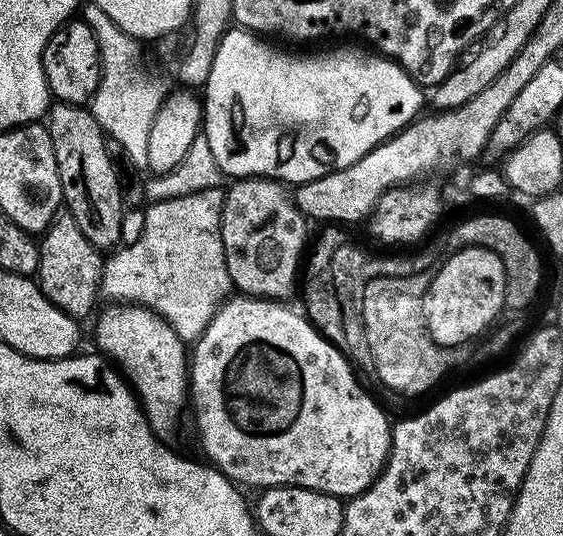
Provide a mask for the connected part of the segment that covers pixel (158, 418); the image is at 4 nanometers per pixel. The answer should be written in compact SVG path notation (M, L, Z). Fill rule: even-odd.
M120 303L118 305L107 305L111 307L107 307L103 312L100 310L98 312L99 320L95 323L95 343L100 352L114 366L118 367L123 378L127 380L128 383L131 384L131 390L135 393L135 398L139 401L139 406L144 415L147 417L147 424L151 426L151 432L160 437L167 437L166 435L170 433L171 430L174 429L175 426L179 423L179 418L182 417L183 411L185 415L185 408L189 403L189 347L188 344L183 342L181 337L177 337L177 333L173 330L169 324L163 320L155 311L150 311L148 307L141 307L133 303Z

